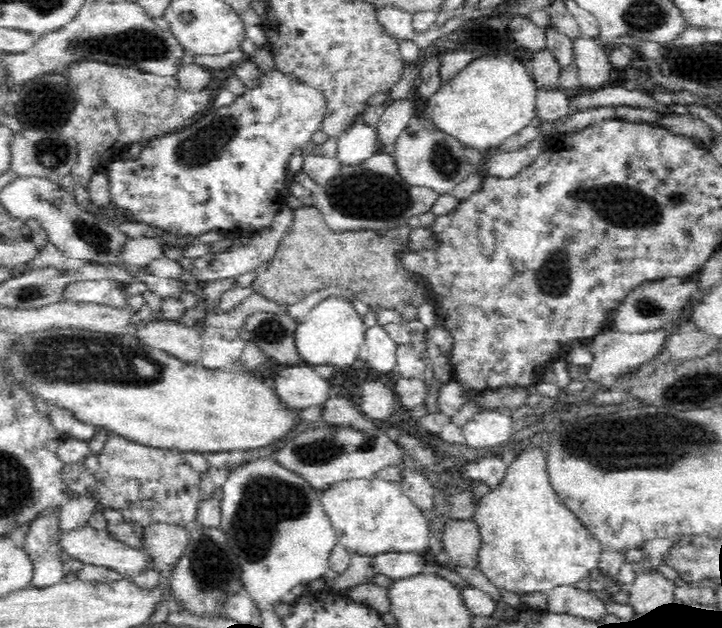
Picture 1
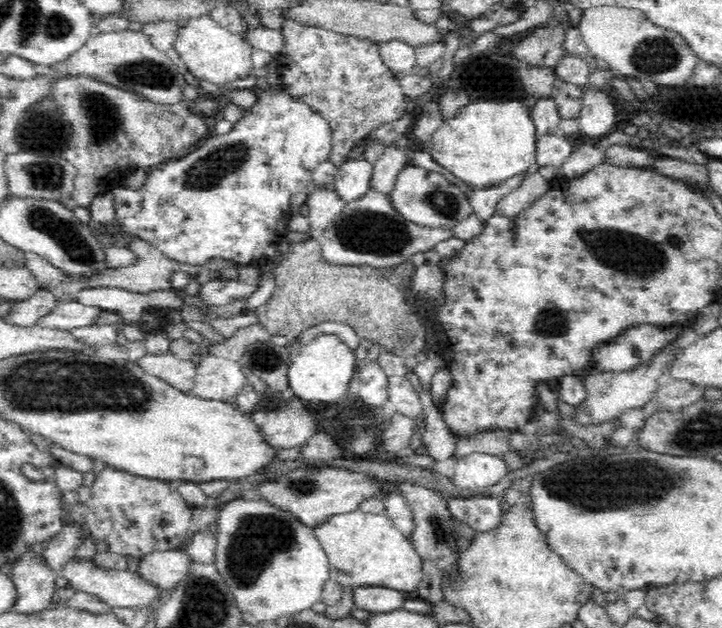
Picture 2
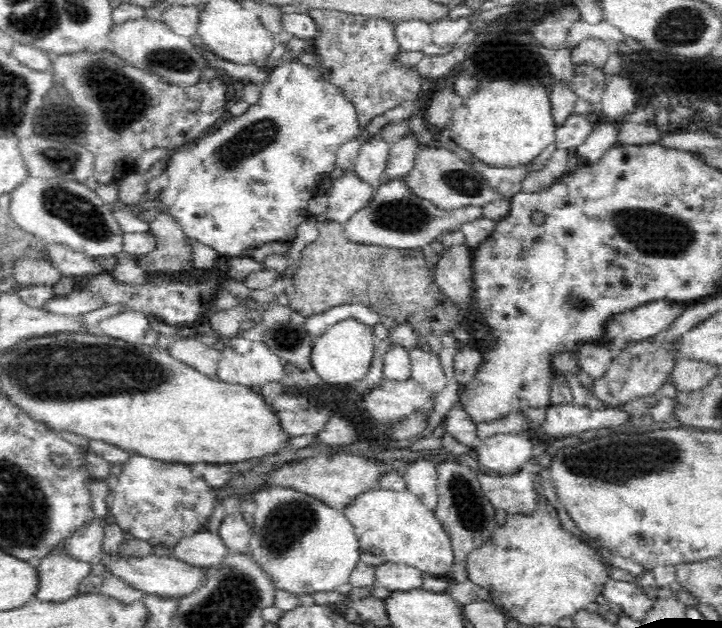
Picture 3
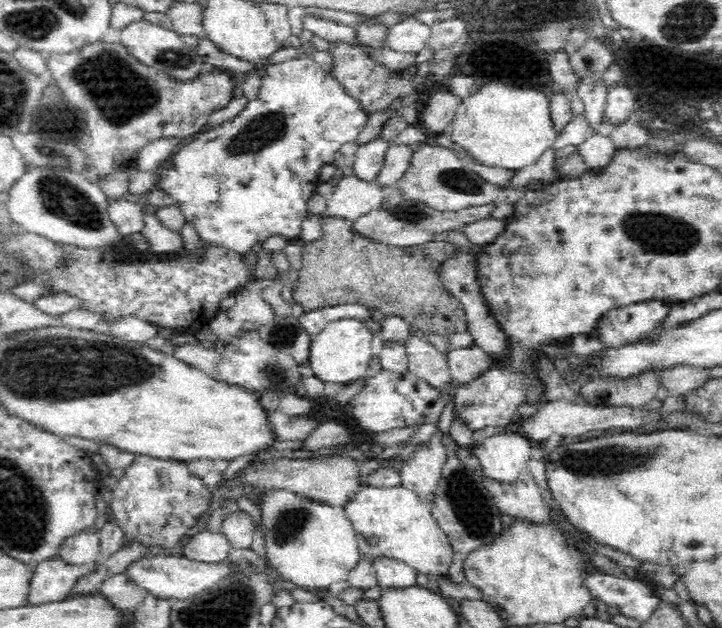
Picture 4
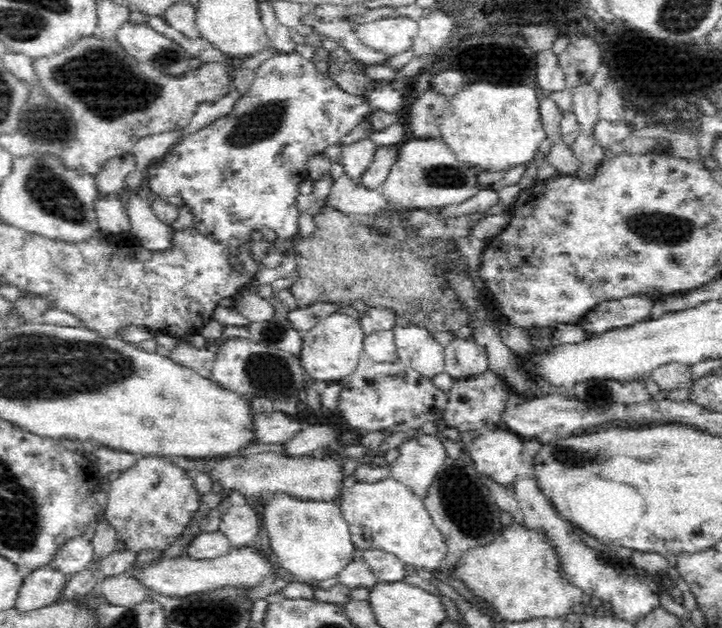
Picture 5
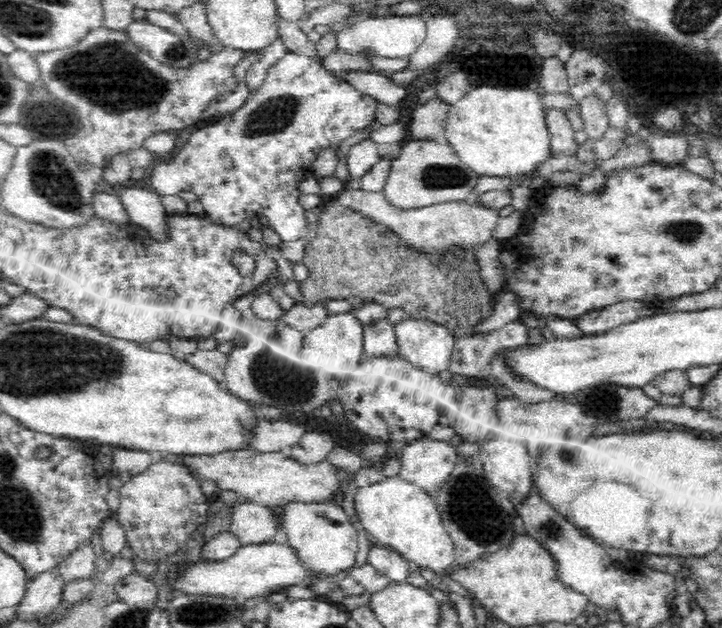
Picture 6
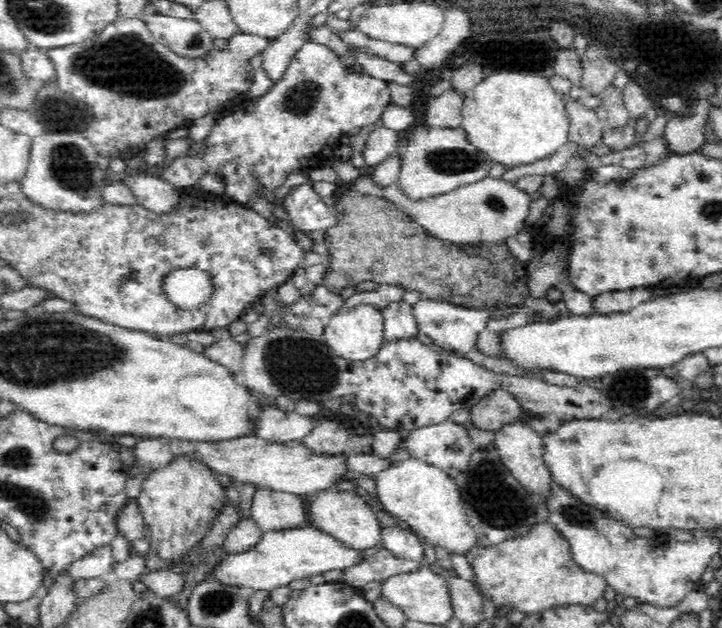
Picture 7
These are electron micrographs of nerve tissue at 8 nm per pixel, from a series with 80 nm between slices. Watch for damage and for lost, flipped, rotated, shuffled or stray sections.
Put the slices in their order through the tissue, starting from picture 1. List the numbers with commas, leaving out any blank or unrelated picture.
1, 2, 3, 4, 5, 6, 7

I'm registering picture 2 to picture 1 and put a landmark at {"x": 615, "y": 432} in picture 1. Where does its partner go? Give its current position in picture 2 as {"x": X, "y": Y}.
{"x": 607, "y": 475}

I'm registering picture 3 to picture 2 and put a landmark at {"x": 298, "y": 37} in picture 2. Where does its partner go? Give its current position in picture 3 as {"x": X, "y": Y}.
{"x": 316, "y": 20}

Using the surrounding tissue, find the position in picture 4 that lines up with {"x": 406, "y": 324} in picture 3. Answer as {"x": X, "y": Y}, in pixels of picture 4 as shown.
{"x": 406, "y": 324}

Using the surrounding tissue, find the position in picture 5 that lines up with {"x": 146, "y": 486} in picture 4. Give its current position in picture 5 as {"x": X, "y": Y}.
{"x": 140, "y": 487}

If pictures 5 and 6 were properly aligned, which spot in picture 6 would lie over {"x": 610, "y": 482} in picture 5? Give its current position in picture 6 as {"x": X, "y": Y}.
{"x": 620, "y": 488}

